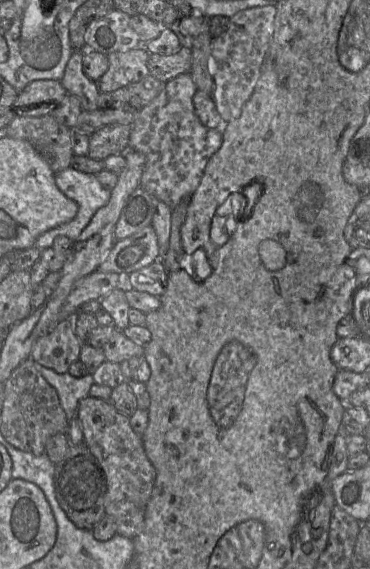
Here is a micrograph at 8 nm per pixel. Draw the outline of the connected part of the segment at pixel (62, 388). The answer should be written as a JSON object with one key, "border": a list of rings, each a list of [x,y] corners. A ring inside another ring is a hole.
{"border":[[[34,362],[34,366],[57,391],[68,421],[76,418],[79,402],[88,396],[91,386],[95,384],[92,374],[83,377],[73,377],[68,373],[59,374],[36,362]]]}

